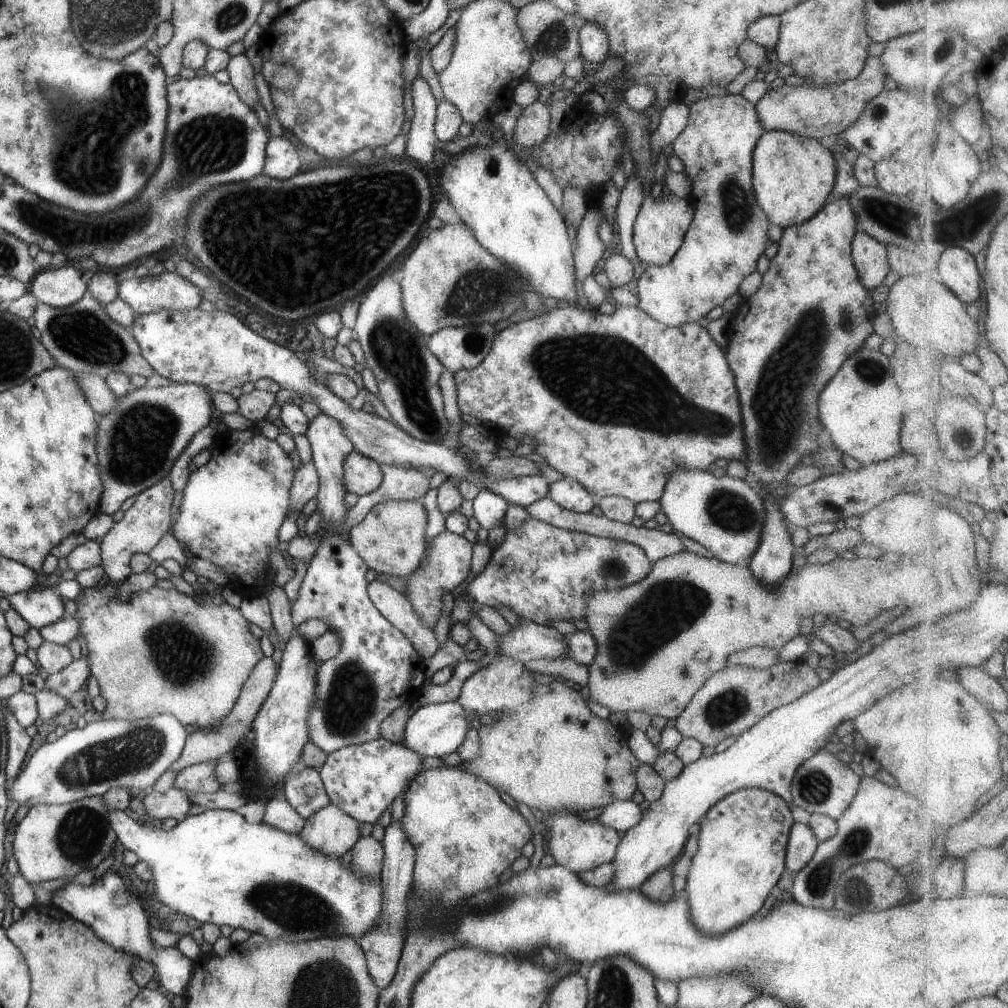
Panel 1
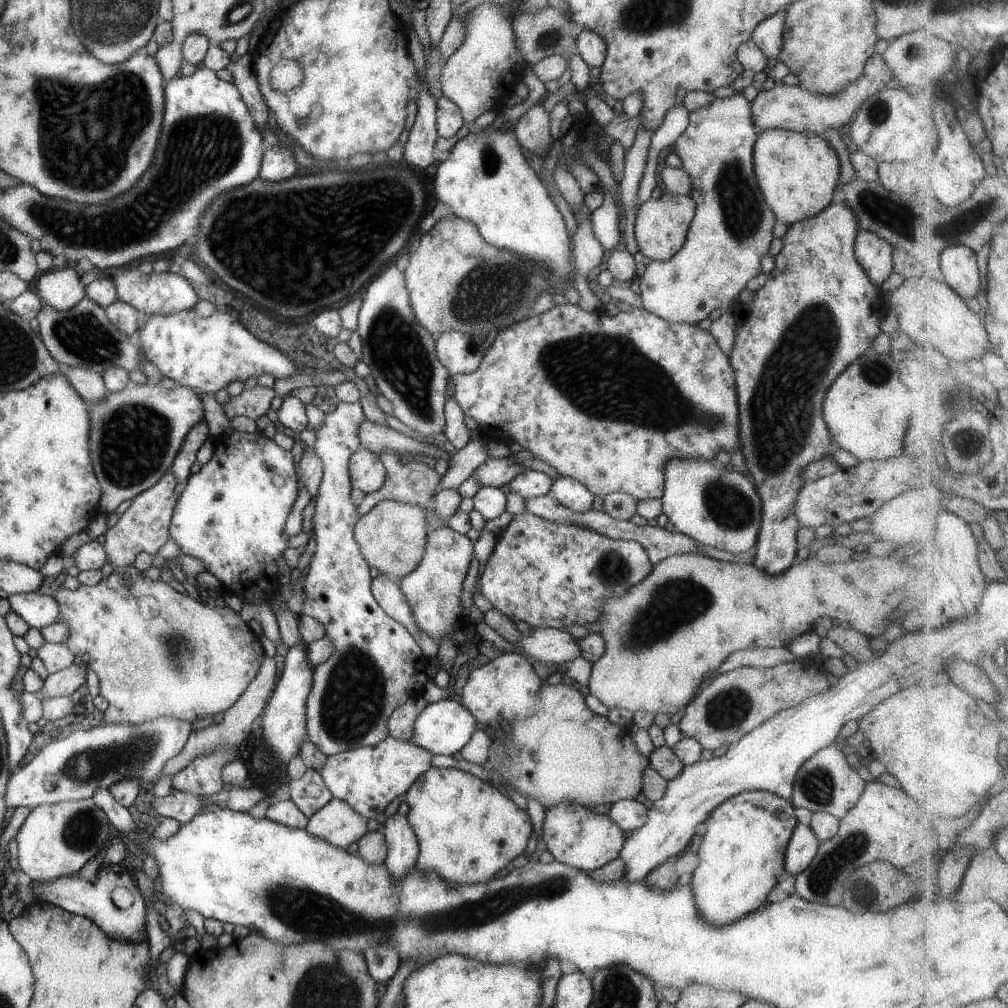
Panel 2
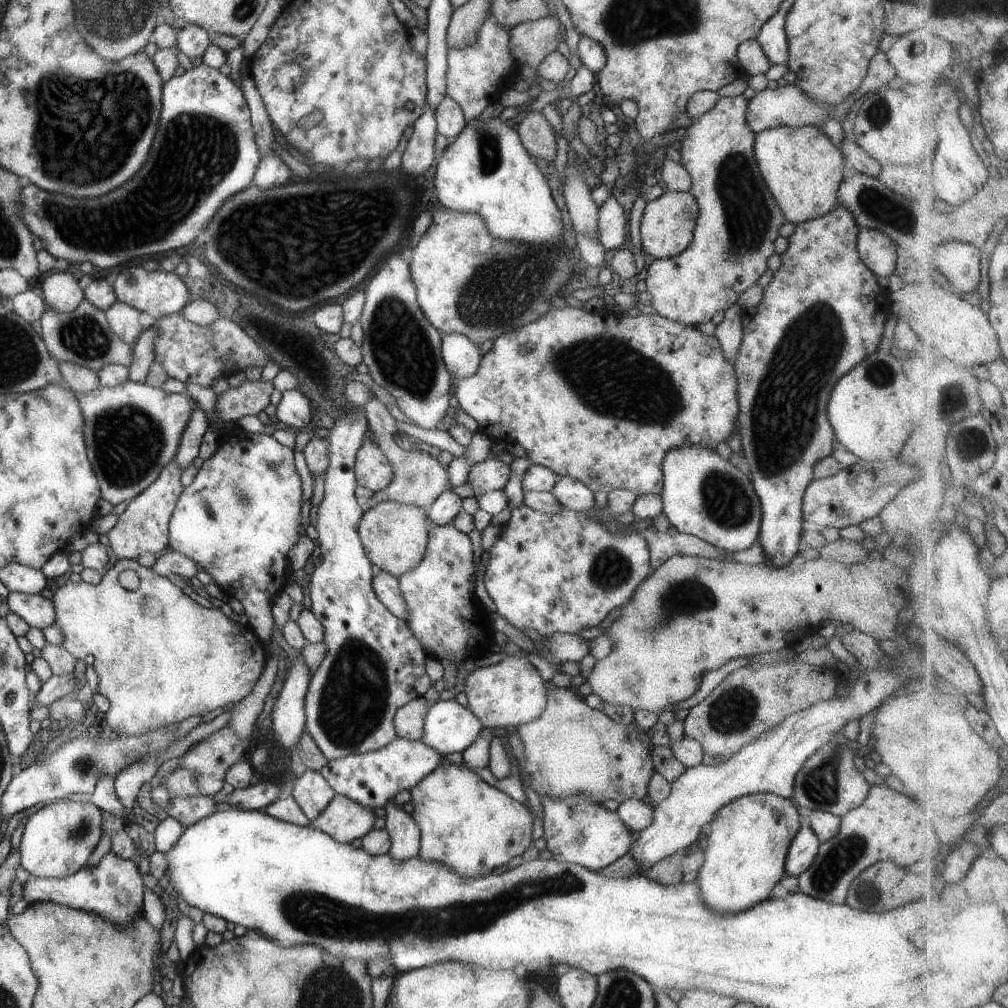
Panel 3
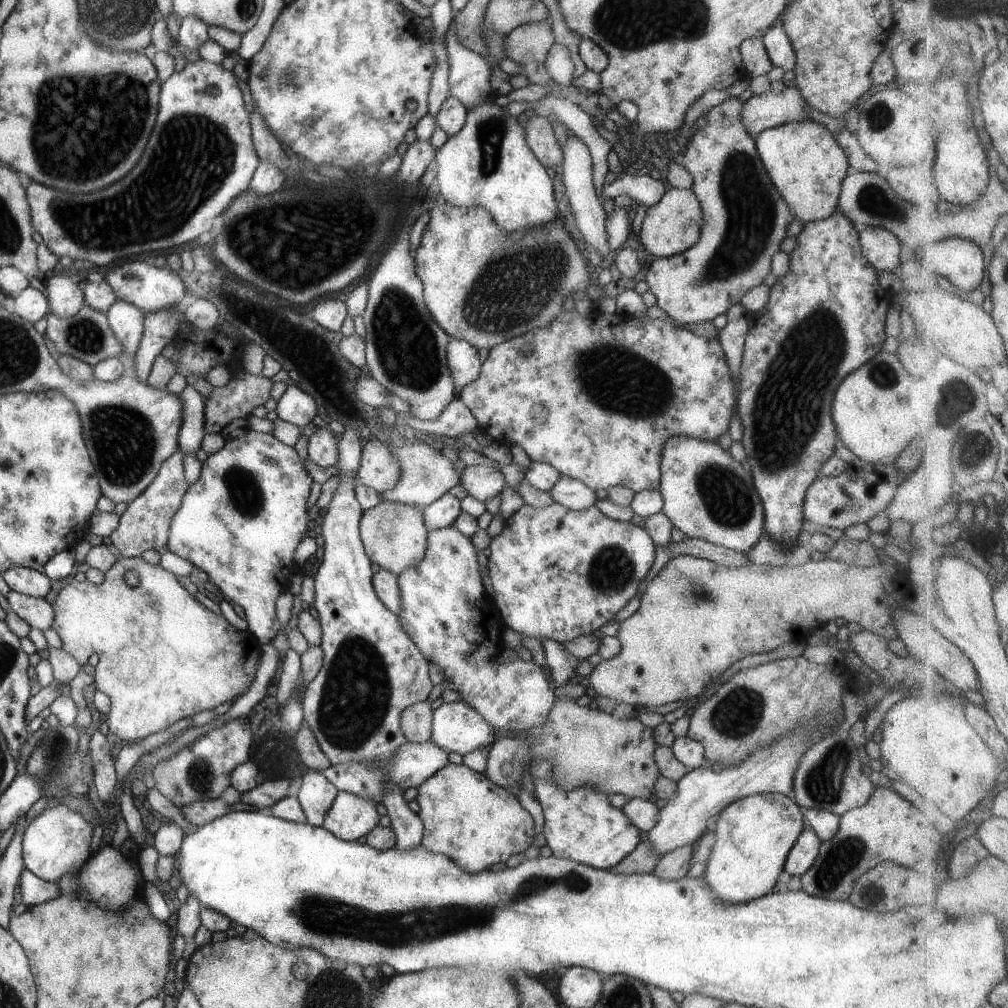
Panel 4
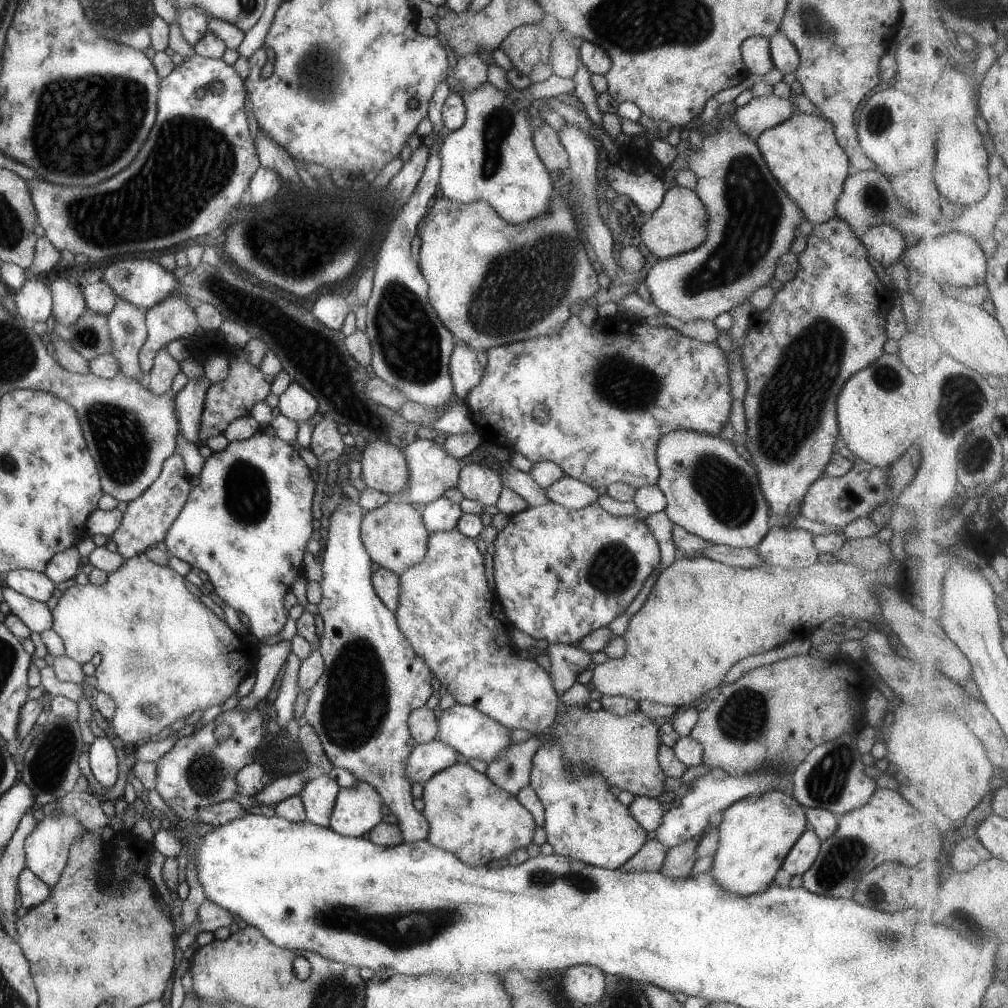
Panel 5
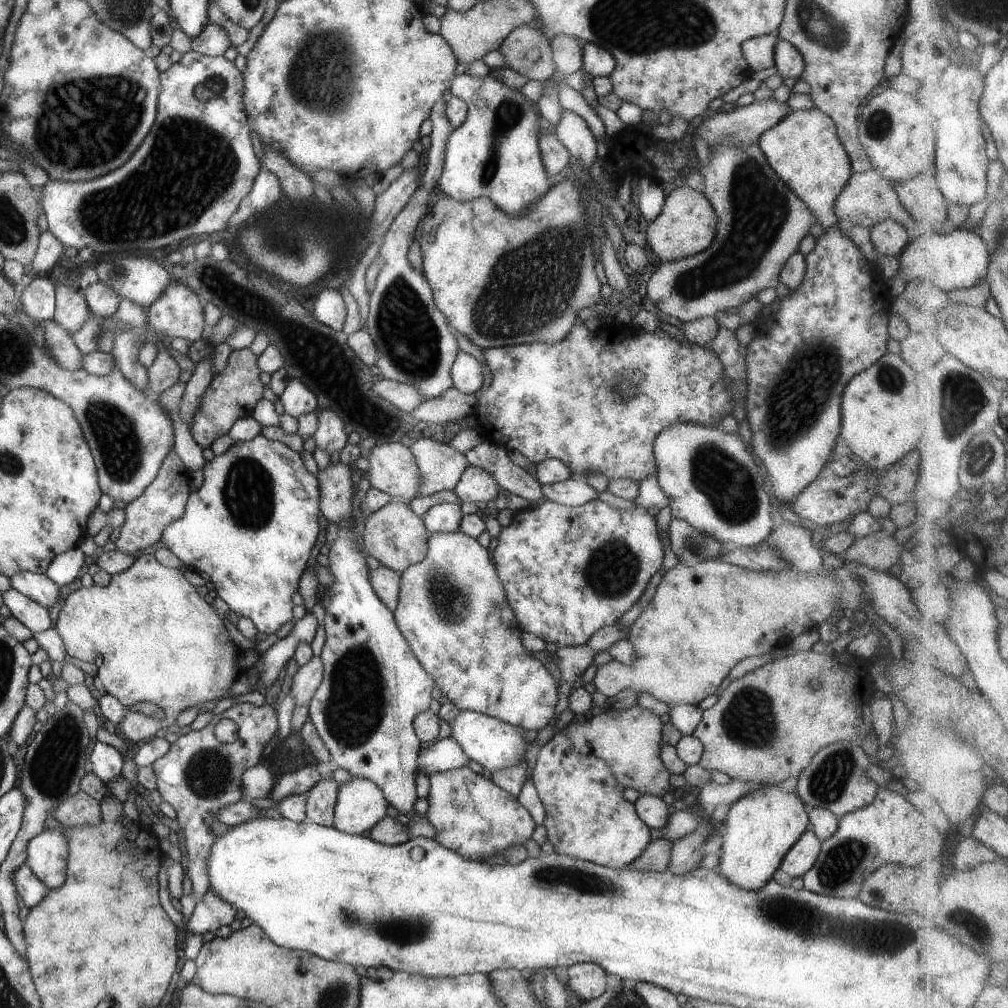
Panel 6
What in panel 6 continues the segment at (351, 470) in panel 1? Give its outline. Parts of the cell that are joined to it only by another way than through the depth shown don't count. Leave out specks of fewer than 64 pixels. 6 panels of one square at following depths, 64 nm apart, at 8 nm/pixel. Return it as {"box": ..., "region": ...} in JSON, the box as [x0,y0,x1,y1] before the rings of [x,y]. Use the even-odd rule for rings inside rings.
{"box":[364,443,419,503],"region":[[[387,443],[379,444],[369,450],[366,456],[367,468],[364,470],[364,483],[389,494],[392,498],[403,498],[407,503],[417,497],[417,486],[419,486],[419,474],[417,474],[417,464],[413,460],[413,454],[404,444]]]}

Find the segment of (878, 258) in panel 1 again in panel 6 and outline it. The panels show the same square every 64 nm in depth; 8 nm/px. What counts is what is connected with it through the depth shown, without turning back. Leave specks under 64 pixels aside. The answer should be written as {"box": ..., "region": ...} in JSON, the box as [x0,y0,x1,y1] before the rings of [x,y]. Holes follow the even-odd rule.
{"box":[869,220,909,256],"region":[[[881,220],[869,229],[869,240],[877,256],[894,256],[901,254],[909,242],[908,233],[901,224],[895,220]]]}

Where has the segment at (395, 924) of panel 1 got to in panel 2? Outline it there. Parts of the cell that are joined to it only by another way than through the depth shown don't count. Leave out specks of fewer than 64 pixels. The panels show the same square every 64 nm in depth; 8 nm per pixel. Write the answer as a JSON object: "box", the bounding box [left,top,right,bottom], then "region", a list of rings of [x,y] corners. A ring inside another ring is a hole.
{"box":[364,813,418,984],"region":[[[399,813],[386,818],[382,834],[385,838],[385,846],[387,846],[383,866],[393,878],[393,882],[397,882],[415,864],[418,855],[417,840],[406,816]],[[373,944],[364,952],[369,976],[376,983],[385,984],[395,974],[399,962],[397,952],[389,944]]]}

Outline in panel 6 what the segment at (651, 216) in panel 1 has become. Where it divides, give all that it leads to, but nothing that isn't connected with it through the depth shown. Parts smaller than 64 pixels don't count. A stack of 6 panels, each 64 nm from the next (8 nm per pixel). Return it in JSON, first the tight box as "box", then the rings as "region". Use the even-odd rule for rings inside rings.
{"box":[645,187,717,261],"region":[[[689,187],[675,188],[665,196],[665,202],[657,218],[647,223],[645,240],[647,246],[659,257],[661,261],[679,260],[686,256],[699,254],[705,250],[713,236],[715,236],[717,216],[707,202],[707,198],[697,190]]]}

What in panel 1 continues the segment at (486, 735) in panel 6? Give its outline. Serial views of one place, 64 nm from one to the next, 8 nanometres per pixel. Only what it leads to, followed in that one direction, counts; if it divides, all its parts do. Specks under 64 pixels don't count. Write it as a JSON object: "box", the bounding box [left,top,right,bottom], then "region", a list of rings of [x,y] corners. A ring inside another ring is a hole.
{"box":[400,701,469,758],"region":[[[455,701],[423,703],[421,708],[417,708],[407,718],[400,744],[419,756],[441,758],[441,756],[455,752],[463,742],[469,730],[468,724],[467,712]]]}

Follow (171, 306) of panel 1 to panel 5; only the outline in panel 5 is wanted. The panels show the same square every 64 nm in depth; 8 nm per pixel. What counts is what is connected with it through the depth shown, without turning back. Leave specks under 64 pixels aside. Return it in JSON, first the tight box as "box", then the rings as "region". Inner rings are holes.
{"box":[100,259,178,311],"region":[[[149,259],[117,260],[100,271],[102,273],[101,281],[113,289],[118,299],[126,300],[144,311],[161,300],[165,300],[169,294],[178,292],[177,280],[172,271],[167,271],[159,263]]]}

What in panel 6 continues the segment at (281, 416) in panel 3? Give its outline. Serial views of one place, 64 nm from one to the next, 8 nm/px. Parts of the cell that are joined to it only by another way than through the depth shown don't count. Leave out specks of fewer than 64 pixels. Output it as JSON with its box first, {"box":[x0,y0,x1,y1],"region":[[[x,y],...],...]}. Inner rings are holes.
{"box":[279,378,317,418],"region":[[[289,378],[282,394],[279,395],[283,412],[297,418],[301,414],[314,412],[317,408],[315,394],[303,384],[303,380]]]}

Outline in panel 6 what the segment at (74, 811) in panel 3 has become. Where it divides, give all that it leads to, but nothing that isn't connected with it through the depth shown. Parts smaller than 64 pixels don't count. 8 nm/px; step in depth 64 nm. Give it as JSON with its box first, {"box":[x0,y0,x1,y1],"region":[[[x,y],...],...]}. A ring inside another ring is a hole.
{"box":[24,823,68,890],"region":[[[48,823],[48,828],[43,827],[27,842],[24,863],[47,890],[55,890],[65,880],[68,846],[60,824]]]}

